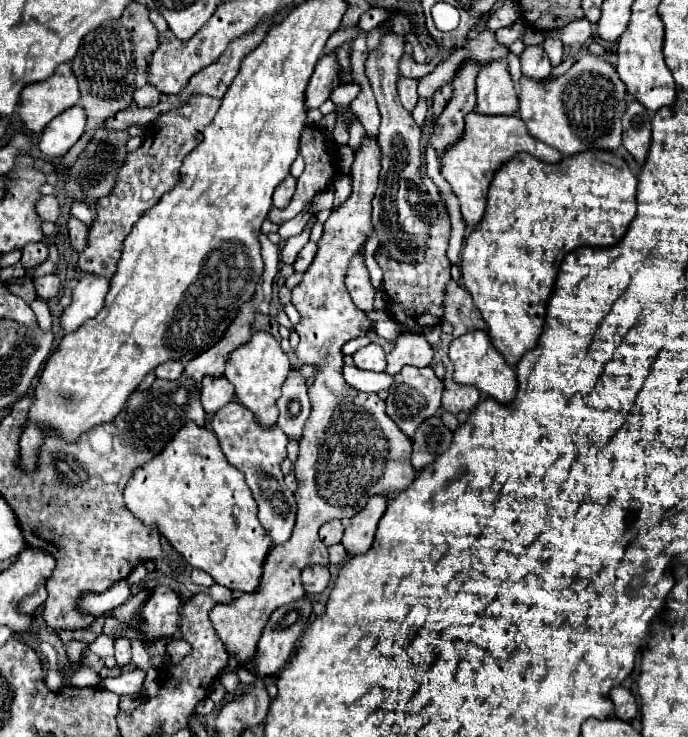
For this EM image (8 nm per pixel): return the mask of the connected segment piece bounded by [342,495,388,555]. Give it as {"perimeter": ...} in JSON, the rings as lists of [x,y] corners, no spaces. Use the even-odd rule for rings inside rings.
{"perimeter":[[[374,495],[350,519],[350,527],[344,531],[344,539],[342,539],[342,543],[344,543],[344,547],[350,555],[366,553],[372,547],[378,521],[382,519],[382,515],[386,511],[386,505],[388,505],[386,495]]]}

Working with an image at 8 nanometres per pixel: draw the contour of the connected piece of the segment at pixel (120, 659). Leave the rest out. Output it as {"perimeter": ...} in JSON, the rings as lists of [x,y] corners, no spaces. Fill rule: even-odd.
{"perimeter":[[[120,637],[120,639],[114,641],[114,649],[116,649],[116,653],[114,653],[116,665],[118,665],[118,667],[128,665],[128,663],[130,663],[130,641]]]}

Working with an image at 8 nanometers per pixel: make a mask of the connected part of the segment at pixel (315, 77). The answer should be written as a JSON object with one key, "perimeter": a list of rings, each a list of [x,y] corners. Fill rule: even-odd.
{"perimeter":[[[334,51],[324,55],[306,87],[306,109],[318,109],[326,99],[330,99],[332,89],[338,85],[338,67],[334,67]]]}

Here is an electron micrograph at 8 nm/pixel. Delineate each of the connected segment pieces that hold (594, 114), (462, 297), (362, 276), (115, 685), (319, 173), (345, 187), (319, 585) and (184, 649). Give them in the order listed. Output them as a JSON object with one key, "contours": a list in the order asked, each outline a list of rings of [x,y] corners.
{"contours":[[[[582,55],[566,75],[554,81],[520,79],[520,119],[542,143],[552,145],[564,157],[582,151],[616,151],[622,145],[622,115],[626,111],[626,87],[614,65],[598,55]]],[[[450,281],[450,285],[448,285],[442,319],[450,321],[454,325],[454,331],[452,331],[454,337],[460,337],[460,335],[476,331],[476,329],[486,329],[486,323],[480,317],[480,311],[476,309],[476,305],[472,303],[468,291],[462,289],[454,281]]],[[[362,253],[354,255],[352,261],[350,261],[350,267],[348,267],[348,273],[346,273],[346,289],[348,289],[350,297],[352,297],[352,301],[362,311],[372,309],[373,295],[376,295],[376,289],[370,283],[370,275],[368,275],[368,269],[364,265]]],[[[136,669],[132,673],[124,673],[120,677],[114,677],[114,679],[102,679],[100,681],[100,687],[116,693],[116,695],[132,695],[136,693],[136,685],[134,683],[140,683],[140,689],[142,689],[142,683],[146,679],[146,671],[144,669]]],[[[306,127],[302,131],[300,139],[300,155],[304,157],[306,169],[298,179],[298,187],[290,199],[290,205],[284,209],[272,207],[268,213],[268,219],[276,225],[282,225],[284,221],[298,215],[306,203],[306,199],[312,199],[316,193],[326,189],[332,183],[332,177],[338,169],[338,157],[330,149],[330,143],[326,141],[324,133],[316,127]]],[[[344,175],[340,181],[334,183],[336,185],[336,197],[334,197],[334,209],[338,209],[348,197],[350,197],[350,177]]],[[[308,565],[302,573],[306,593],[322,593],[330,581],[330,569],[324,565]]],[[[170,639],[168,647],[166,647],[166,653],[168,653],[170,661],[174,665],[178,665],[182,661],[182,657],[190,653],[190,645],[186,641],[182,641],[182,639]]]]}

